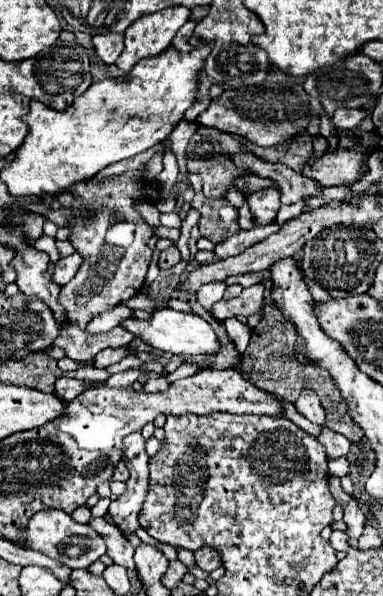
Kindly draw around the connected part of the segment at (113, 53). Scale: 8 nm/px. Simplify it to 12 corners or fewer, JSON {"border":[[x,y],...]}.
{"border":[[121,33],[93,35],[103,63],[115,63],[123,51]]}

